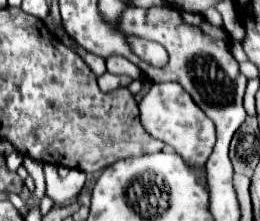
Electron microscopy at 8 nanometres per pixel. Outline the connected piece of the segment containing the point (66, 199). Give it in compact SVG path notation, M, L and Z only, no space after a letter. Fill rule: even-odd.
M44 165L45 194L58 205L73 202L85 185L86 174L80 170L71 169L68 175L62 178L58 175L56 165Z

